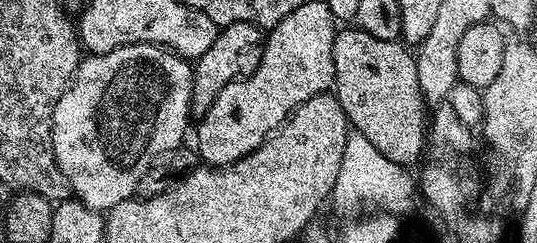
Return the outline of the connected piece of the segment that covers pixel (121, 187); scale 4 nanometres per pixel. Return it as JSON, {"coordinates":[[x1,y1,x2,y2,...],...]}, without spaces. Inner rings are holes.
{"coordinates":[[125,43,123,47,115,47,110,53,105,55,89,54,81,58,78,69,68,88,62,93,62,97,52,106,52,148,57,165,62,169,62,173,68,179,68,184,72,187,72,195,90,209,106,213,114,205,122,201,133,198,136,195,138,181,142,181,142,173,150,169,150,165,162,153,170,149,181,146,185,142,184,134,189,134,190,123,188,119,192,115,192,69,193,64,185,59,183,55,178,55,174,51,169,51,167,47,159,47,156,43],[160,127,168,135,160,135]]}

